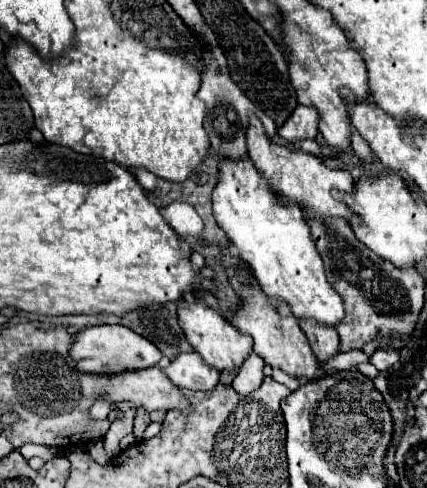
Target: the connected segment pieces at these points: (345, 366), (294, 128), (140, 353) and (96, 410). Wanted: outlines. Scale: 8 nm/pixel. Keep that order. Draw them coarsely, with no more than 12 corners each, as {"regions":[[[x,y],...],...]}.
{"regions":[[[343,352],[329,360],[329,368],[349,370],[369,362],[365,352]],[[297,106],[279,128],[289,142],[315,140],[319,134],[317,108]],[[125,326],[73,336],[79,372],[115,376],[153,368],[161,352]],[[97,398],[89,416],[105,420],[111,404],[105,398]]]}

